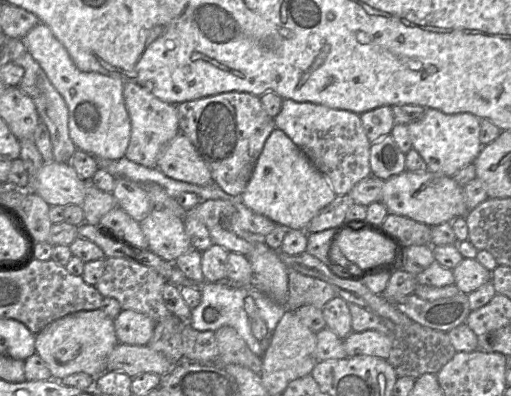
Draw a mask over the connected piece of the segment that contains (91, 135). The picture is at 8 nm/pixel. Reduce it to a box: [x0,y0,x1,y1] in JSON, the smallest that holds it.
[23,22,131,161]

